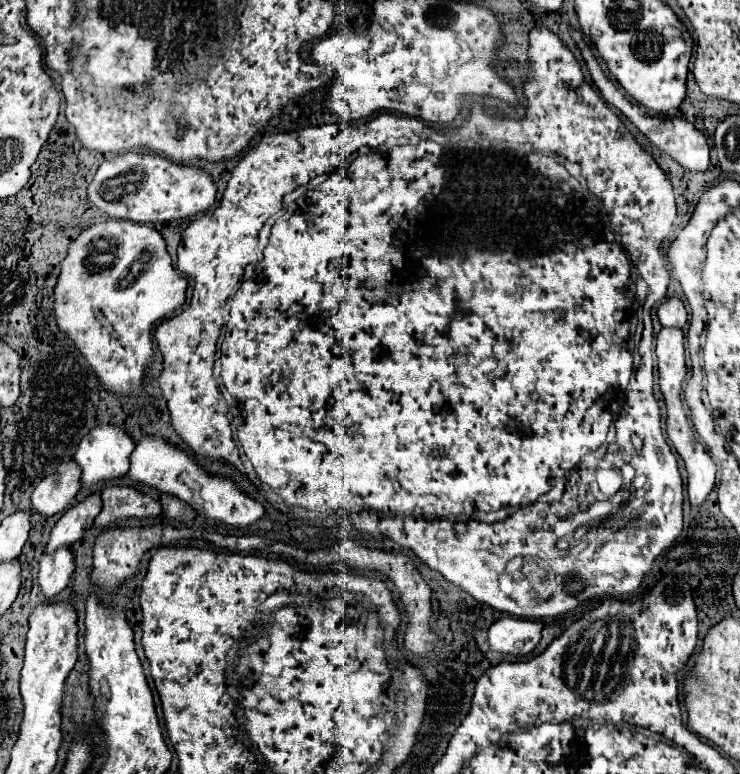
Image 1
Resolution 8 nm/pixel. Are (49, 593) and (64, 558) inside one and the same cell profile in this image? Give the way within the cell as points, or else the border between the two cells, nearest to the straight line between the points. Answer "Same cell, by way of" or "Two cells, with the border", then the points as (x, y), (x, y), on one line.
Same cell, by way of (59, 576)

